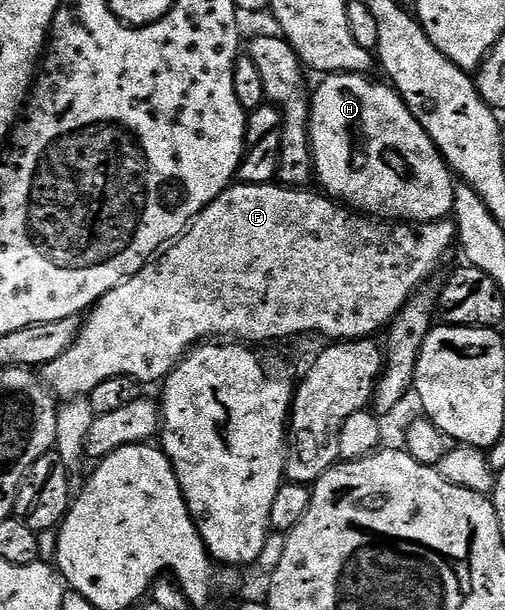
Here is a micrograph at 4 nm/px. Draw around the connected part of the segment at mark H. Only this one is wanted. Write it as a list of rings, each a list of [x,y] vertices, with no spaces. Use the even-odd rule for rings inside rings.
[[[336,72],[322,77],[319,89],[310,93],[311,158],[313,176],[326,195],[346,207],[388,222],[427,224],[452,215],[456,181],[429,134],[417,122],[403,97],[390,83],[378,84],[367,74]]]

